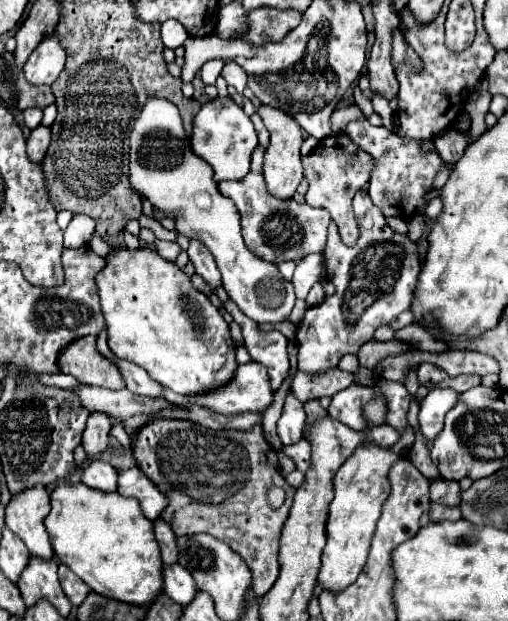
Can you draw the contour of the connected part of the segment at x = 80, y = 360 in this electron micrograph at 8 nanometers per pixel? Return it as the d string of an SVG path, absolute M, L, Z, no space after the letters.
M86 335L74 343L68 343L58 355L58 367L62 373L74 375L86 385L108 389L126 387L116 363L98 353L94 335Z

